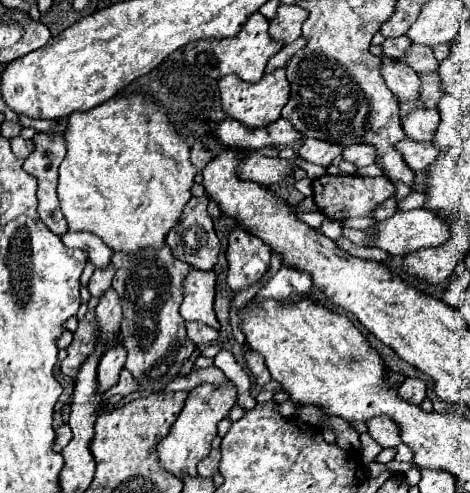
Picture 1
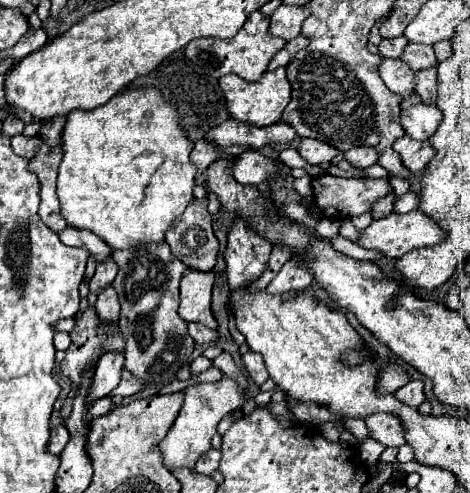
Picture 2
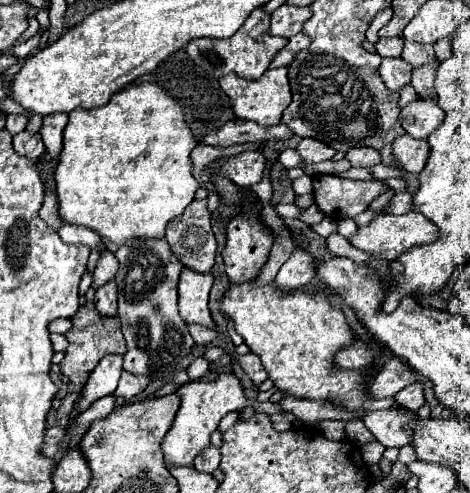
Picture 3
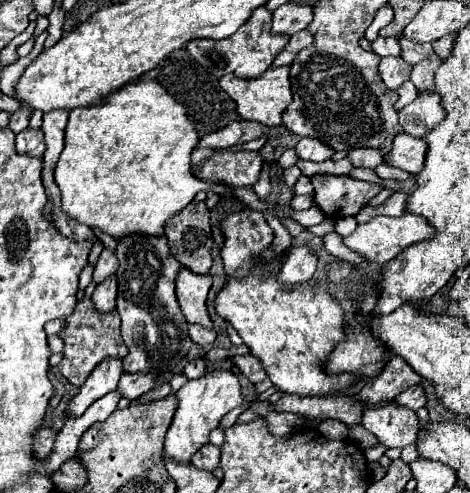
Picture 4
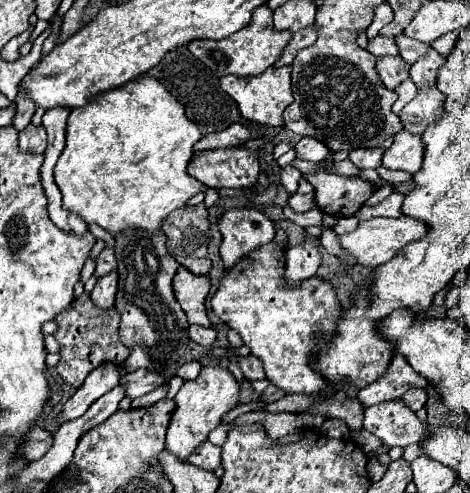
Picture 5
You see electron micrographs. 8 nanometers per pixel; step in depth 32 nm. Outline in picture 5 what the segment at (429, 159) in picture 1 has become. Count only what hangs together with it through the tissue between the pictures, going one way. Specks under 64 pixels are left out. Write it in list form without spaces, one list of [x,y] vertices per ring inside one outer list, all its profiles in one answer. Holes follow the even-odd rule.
[[[400,130],[394,136],[392,146],[382,156],[382,166],[390,170],[406,170],[410,174],[416,174],[422,166],[424,156],[424,144],[420,136],[410,134],[408,130]]]

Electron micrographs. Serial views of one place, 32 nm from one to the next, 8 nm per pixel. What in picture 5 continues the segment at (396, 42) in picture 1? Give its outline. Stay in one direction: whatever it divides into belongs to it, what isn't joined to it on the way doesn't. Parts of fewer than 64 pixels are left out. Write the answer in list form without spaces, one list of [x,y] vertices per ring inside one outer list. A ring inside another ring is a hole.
[[[376,36],[376,38],[368,40],[368,48],[366,50],[370,54],[374,54],[374,56],[388,56],[388,54],[394,56],[394,54],[398,54],[394,38],[384,38],[384,36]]]

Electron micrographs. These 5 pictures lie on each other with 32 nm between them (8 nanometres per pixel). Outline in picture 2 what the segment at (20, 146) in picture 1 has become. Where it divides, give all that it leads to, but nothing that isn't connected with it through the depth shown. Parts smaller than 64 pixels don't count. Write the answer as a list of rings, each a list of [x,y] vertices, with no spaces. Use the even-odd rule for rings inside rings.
[[[18,134],[18,136],[12,138],[12,148],[14,148],[14,152],[16,152],[18,156],[30,158],[30,156],[34,156],[36,150],[40,148],[40,142],[38,142],[38,136],[28,138],[28,136],[24,136],[24,134]]]

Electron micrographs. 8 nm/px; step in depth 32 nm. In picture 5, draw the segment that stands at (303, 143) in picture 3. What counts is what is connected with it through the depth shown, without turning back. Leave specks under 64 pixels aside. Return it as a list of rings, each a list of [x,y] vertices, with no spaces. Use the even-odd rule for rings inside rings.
[[[304,136],[294,146],[294,150],[296,150],[296,158],[308,160],[308,162],[322,162],[330,154],[330,150],[324,144],[320,144],[318,140],[314,140],[312,136]]]

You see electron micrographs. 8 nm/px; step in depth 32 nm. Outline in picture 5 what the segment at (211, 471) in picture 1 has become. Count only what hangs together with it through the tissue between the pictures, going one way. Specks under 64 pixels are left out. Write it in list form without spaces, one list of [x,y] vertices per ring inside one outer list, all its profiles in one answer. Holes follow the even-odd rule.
[[[204,442],[188,456],[188,462],[202,470],[216,470],[220,466],[220,448],[210,442]]]

